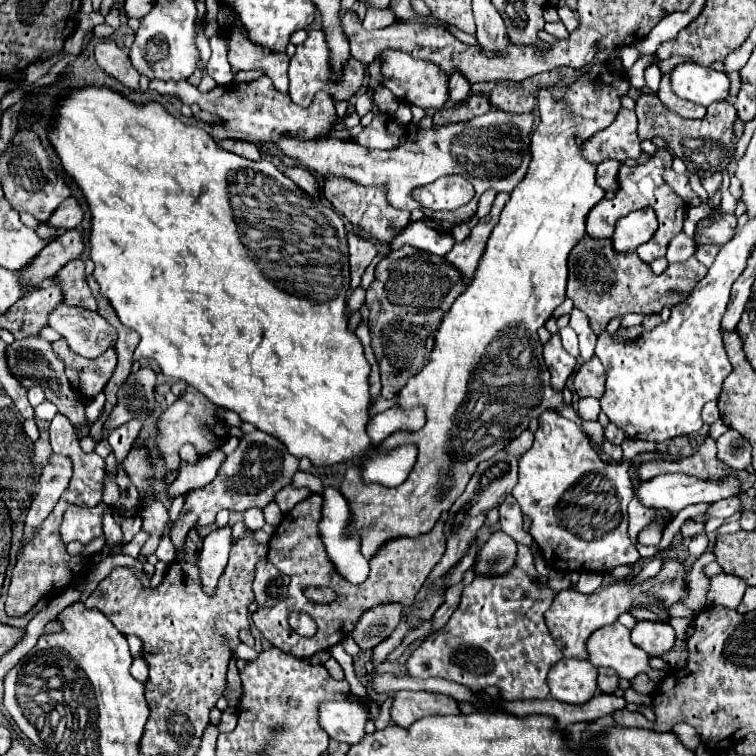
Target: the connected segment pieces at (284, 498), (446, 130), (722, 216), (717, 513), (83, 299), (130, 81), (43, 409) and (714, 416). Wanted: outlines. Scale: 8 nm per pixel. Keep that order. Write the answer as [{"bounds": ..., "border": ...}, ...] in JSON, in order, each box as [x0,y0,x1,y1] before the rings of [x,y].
[{"bounds":[276,487,310,513],"border":[[[284,487],[280,493],[276,493],[276,503],[280,507],[282,513],[288,513],[296,503],[300,503],[302,499],[306,499],[310,495],[308,489],[298,489],[298,487]]]},{"bounds":[278,109,534,223],"border":[[[490,109],[486,115],[474,117],[470,121],[418,129],[410,133],[408,139],[398,149],[392,151],[368,149],[352,141],[340,141],[334,137],[322,137],[318,141],[316,139],[300,141],[296,137],[284,137],[282,141],[278,141],[278,147],[282,149],[284,155],[296,159],[302,167],[316,171],[322,177],[328,175],[328,171],[332,171],[334,175],[346,175],[362,185],[386,185],[388,203],[396,209],[406,209],[406,211],[422,209],[420,203],[412,199],[410,195],[412,189],[434,183],[438,177],[444,175],[464,175],[472,181],[476,195],[468,205],[450,211],[444,217],[460,223],[476,213],[478,199],[486,189],[510,193],[524,179],[532,159],[530,157],[532,127],[534,127],[534,113],[514,115],[514,113]]]},{"bounds":[694,213,738,245],"border":[[[710,213],[706,219],[710,219],[710,225],[694,233],[698,245],[726,245],[736,233],[738,219],[734,213]]]},{"bounds":[704,497,740,521],"border":[[[730,497],[730,499],[724,499],[724,501],[712,503],[712,505],[706,509],[704,517],[706,517],[706,521],[710,521],[710,519],[714,519],[714,517],[726,519],[726,517],[732,517],[738,509],[740,509],[740,497]]]},{"bounds":[56,259,96,309],"border":[[[76,259],[70,261],[64,269],[58,271],[56,279],[60,281],[60,287],[64,291],[64,303],[66,305],[82,305],[84,309],[96,309],[96,299],[90,293],[90,287],[84,277],[84,261]]]},{"bounds":[96,41,140,89],"border":[[[102,41],[96,45],[96,63],[114,79],[118,79],[122,85],[130,87],[130,89],[138,89],[138,81],[140,75],[138,71],[134,71],[128,55],[124,53],[122,47],[118,47],[114,41]]]},{"bounds":[34,401,57,422],"border":[[[45,401],[34,408],[36,419],[46,420],[49,422],[52,421],[57,411],[57,407],[49,401]]]},{"bounds":[702,401,720,425],"border":[[[710,401],[710,403],[704,405],[704,409],[702,409],[702,419],[704,419],[706,425],[712,425],[714,421],[720,419],[720,413],[718,413],[718,405],[716,405],[716,401]]]}]

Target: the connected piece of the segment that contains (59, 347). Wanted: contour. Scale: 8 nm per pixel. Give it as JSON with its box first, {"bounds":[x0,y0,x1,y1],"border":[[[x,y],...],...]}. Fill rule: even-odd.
{"bounds":[52,339,116,399],"border":[[[62,339],[52,343],[52,347],[66,363],[66,375],[78,395],[80,395],[80,383],[82,383],[82,399],[96,397],[104,389],[104,385],[108,383],[108,379],[112,377],[112,373],[116,369],[116,351],[114,349],[108,349],[98,359],[84,359],[80,355],[76,355]]]}

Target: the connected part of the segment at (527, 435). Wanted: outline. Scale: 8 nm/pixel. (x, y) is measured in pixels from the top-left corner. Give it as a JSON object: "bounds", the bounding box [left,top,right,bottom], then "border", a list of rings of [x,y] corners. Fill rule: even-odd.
{"bounds":[506,431,534,455],"border":[[[524,431],[516,441],[512,441],[506,449],[508,449],[508,453],[512,453],[512,455],[522,455],[530,445],[532,445],[532,441],[534,441],[534,433],[532,431]]]}

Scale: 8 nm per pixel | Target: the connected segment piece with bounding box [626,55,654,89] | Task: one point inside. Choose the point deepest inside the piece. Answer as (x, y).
(636, 73)

